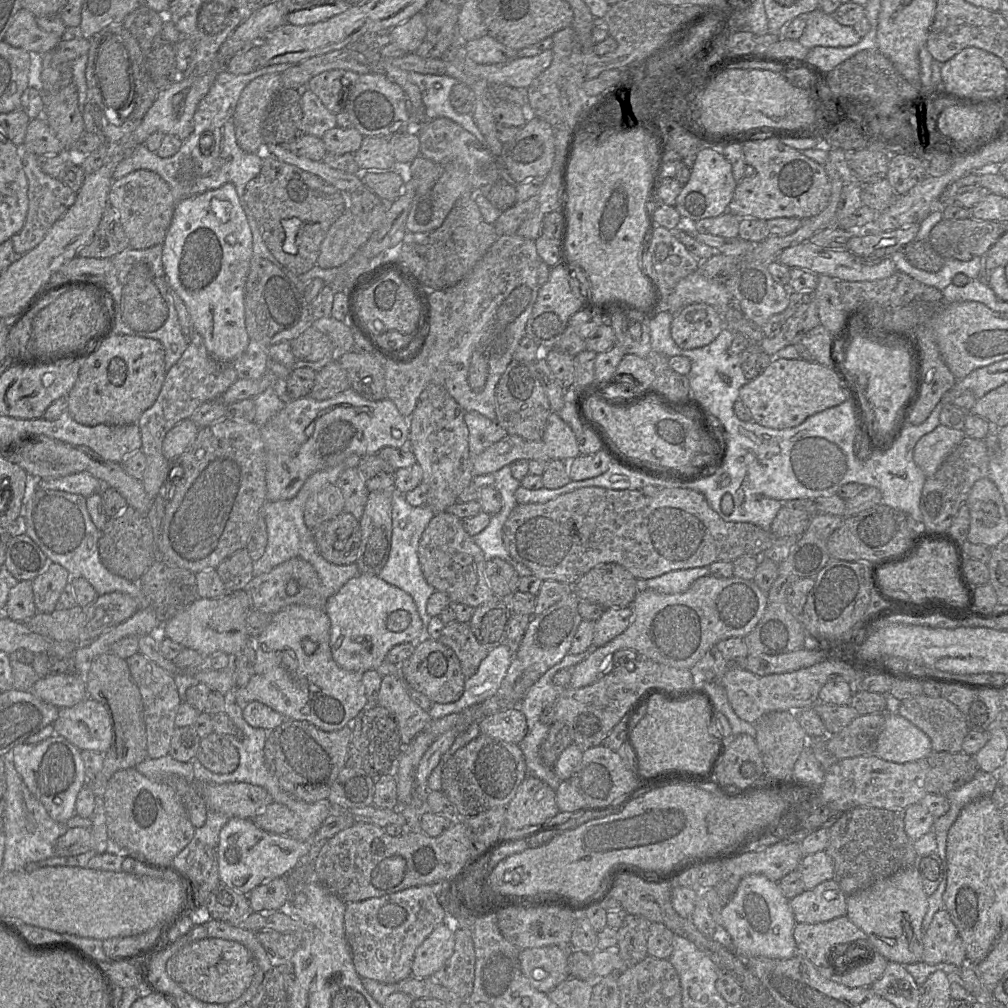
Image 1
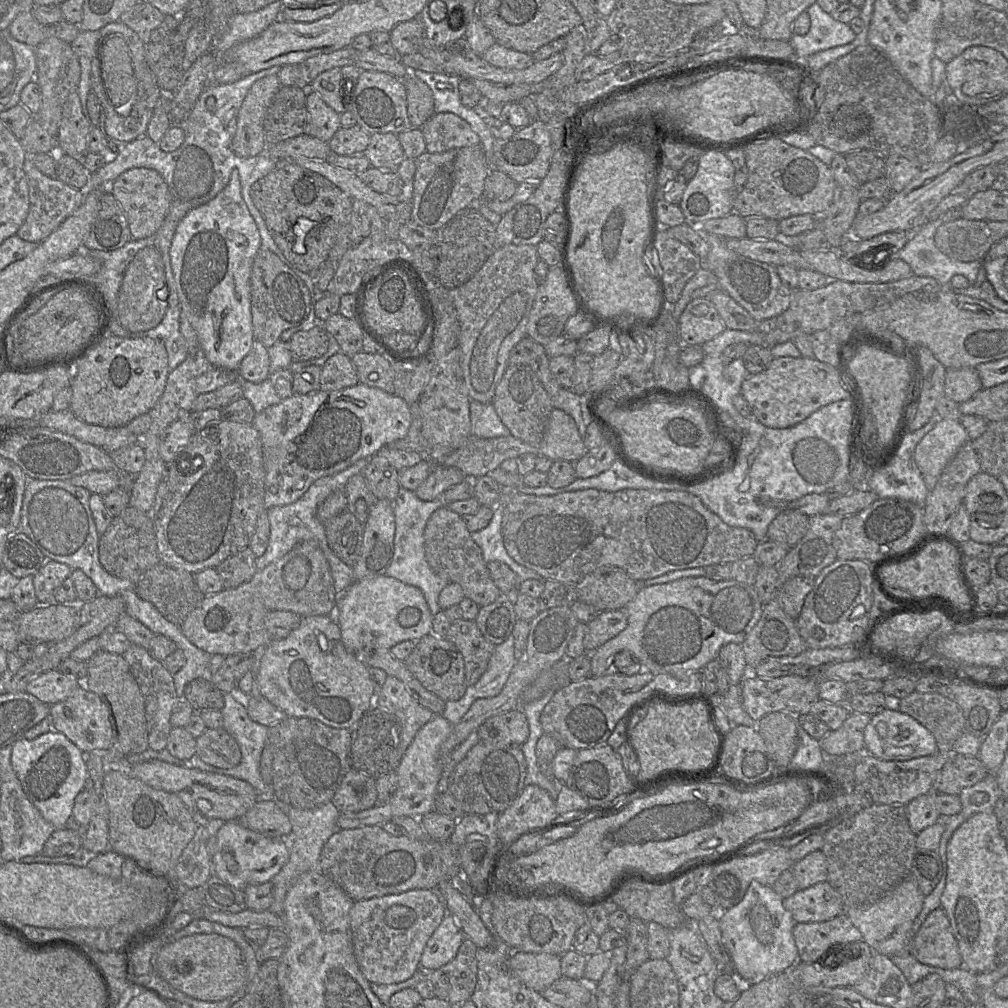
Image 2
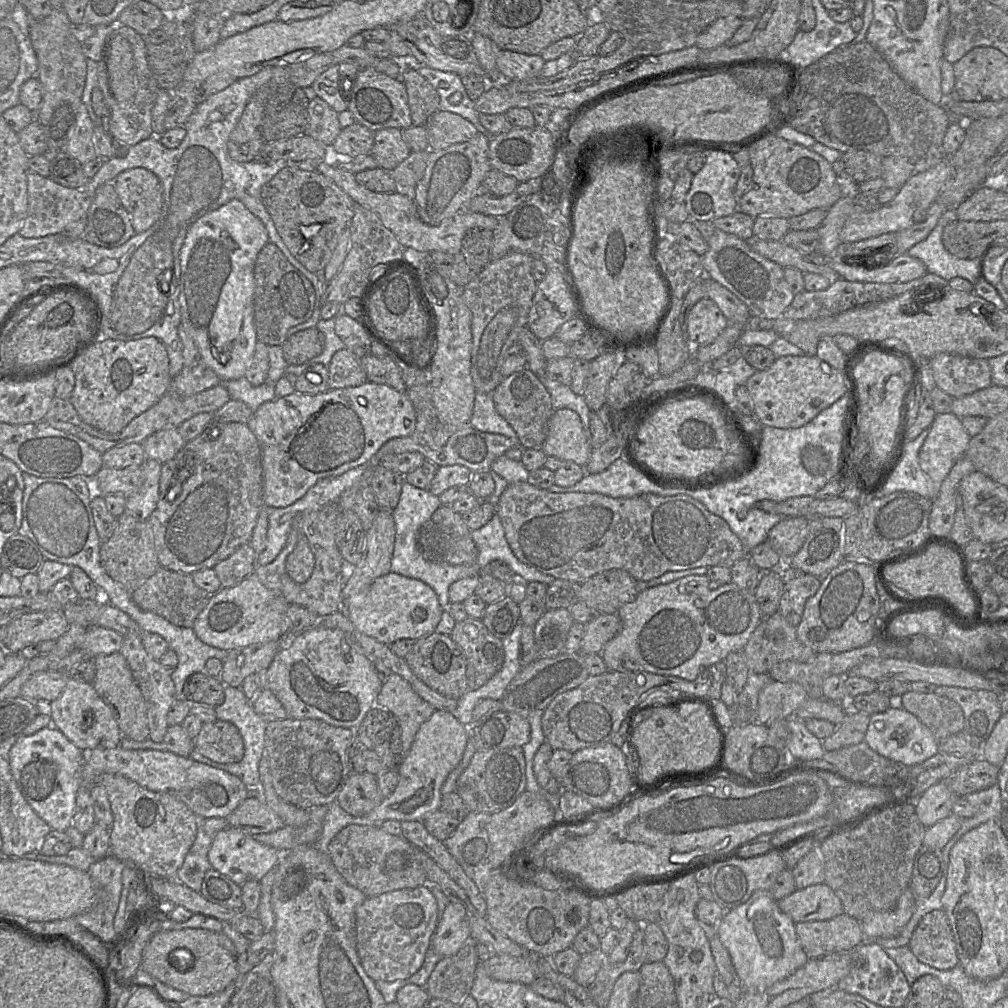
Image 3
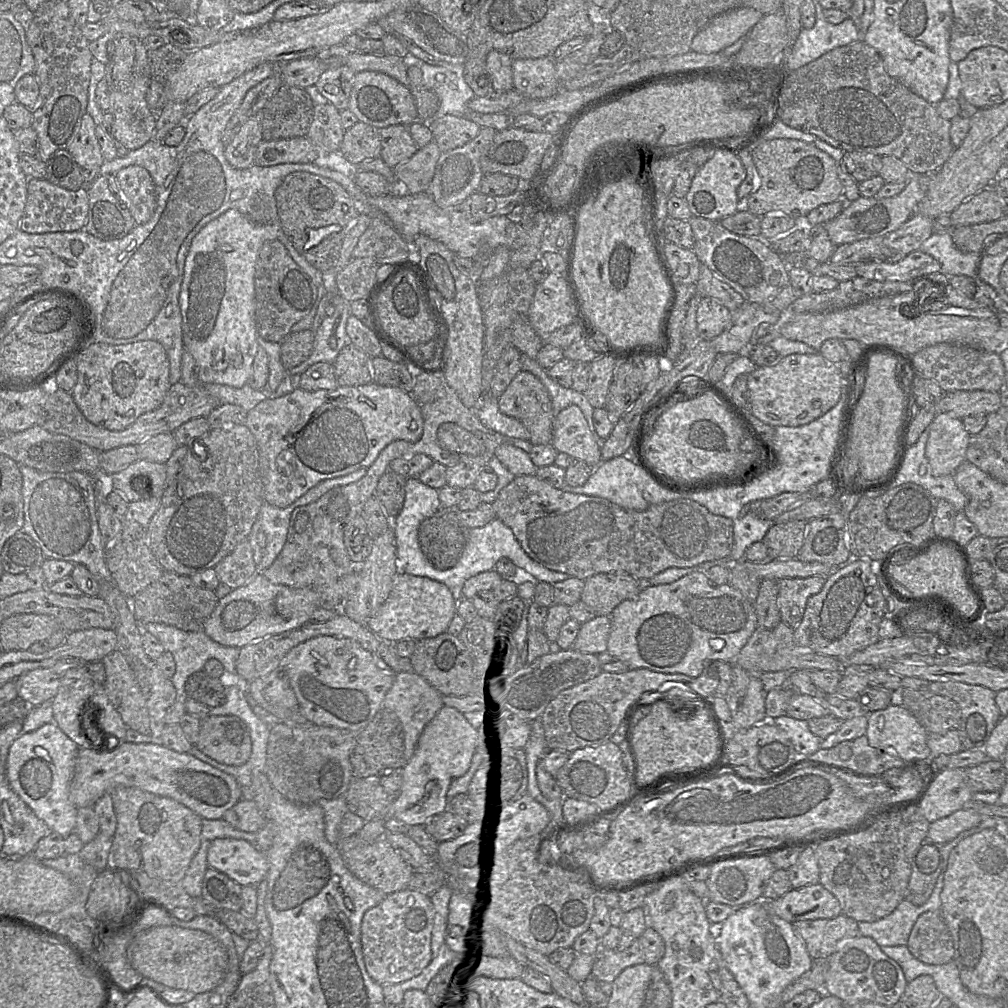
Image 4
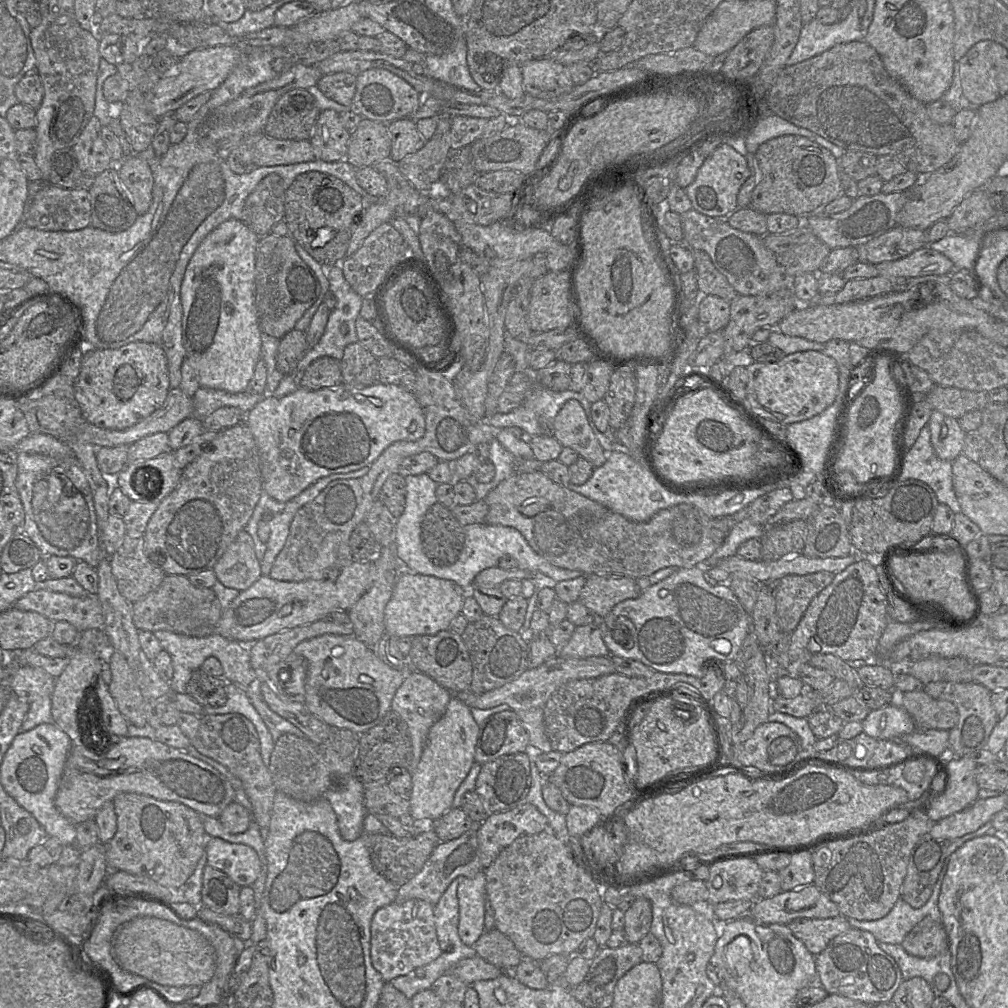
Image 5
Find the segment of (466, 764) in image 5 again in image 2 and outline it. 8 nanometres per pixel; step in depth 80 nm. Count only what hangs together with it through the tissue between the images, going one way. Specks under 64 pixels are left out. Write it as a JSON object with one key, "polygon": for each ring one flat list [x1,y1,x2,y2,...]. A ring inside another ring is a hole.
{"polygon":[[435,714,415,735,412,743,404,752,396,770,398,786,390,801,357,812,340,812,339,829,352,829,368,825,380,825,396,816,421,817,435,810,437,785,445,765,441,755,441,745,452,731,453,725,441,714]]}

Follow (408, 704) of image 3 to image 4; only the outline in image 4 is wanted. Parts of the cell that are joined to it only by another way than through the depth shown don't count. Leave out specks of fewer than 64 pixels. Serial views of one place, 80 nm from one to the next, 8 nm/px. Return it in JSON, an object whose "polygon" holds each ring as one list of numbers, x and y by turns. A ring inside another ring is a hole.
{"polygon":[[399,672,395,674,393,685,385,695,381,708,394,712,402,723,405,744,404,754,407,762,413,756,425,726,443,706,443,696,416,672]]}

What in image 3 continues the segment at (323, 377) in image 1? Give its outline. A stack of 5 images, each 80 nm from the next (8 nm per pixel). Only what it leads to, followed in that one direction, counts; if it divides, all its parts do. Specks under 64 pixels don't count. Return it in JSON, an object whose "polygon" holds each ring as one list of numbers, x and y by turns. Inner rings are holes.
{"polygon":[[345,348,334,353,327,368,329,389,356,387,367,381,360,358]]}

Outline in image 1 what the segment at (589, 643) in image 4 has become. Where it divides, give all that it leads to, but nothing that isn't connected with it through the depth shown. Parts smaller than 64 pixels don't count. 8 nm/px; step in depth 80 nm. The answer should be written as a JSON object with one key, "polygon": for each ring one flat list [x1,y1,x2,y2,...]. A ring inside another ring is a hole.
{"polygon":[[629,606,605,609,595,621,592,647,599,648,623,633,631,623,631,616]]}

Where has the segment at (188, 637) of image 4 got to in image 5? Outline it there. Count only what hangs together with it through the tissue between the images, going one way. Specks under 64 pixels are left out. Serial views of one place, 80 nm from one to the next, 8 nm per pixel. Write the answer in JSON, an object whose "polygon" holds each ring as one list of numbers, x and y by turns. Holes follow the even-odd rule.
{"polygon":[[158,630,153,632,157,639,160,641,164,650,166,650,172,659,172,665,174,674,171,679,170,686,175,694,186,694,187,683,195,670,201,669,203,662,208,657,217,658,223,667,223,678,227,681,227,683,234,683,243,688,248,687,258,676,263,676,258,674,252,667,250,662,250,654,249,654,249,645,250,644,242,644,238,641,231,640,223,637,221,634,215,632,206,637,191,637,186,636,166,630]]}

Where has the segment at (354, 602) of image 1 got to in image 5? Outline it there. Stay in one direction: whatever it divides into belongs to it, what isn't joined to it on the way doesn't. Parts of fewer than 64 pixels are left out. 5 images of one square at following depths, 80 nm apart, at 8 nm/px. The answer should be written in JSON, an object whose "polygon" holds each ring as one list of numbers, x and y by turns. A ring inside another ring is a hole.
{"polygon":[[401,572,384,610,385,631,396,637,432,635,447,630,463,607,466,592,454,581,415,572]]}

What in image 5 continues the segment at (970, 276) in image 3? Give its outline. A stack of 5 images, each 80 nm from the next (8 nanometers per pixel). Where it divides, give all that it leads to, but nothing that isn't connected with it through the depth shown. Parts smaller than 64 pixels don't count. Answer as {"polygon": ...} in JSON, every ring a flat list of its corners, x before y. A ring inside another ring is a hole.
{"polygon":[[949,233,942,239,928,244,928,247,950,259,955,270,972,271,980,252,982,233,979,237]]}

